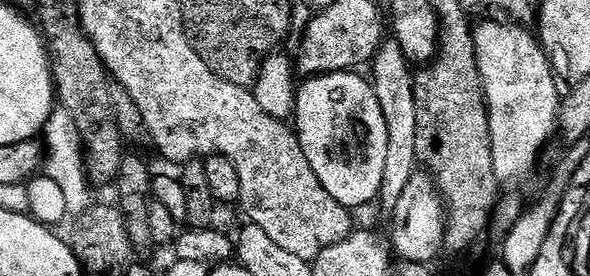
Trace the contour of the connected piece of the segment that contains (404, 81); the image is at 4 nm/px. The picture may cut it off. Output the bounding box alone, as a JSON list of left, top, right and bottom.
[371,40,419,212]

